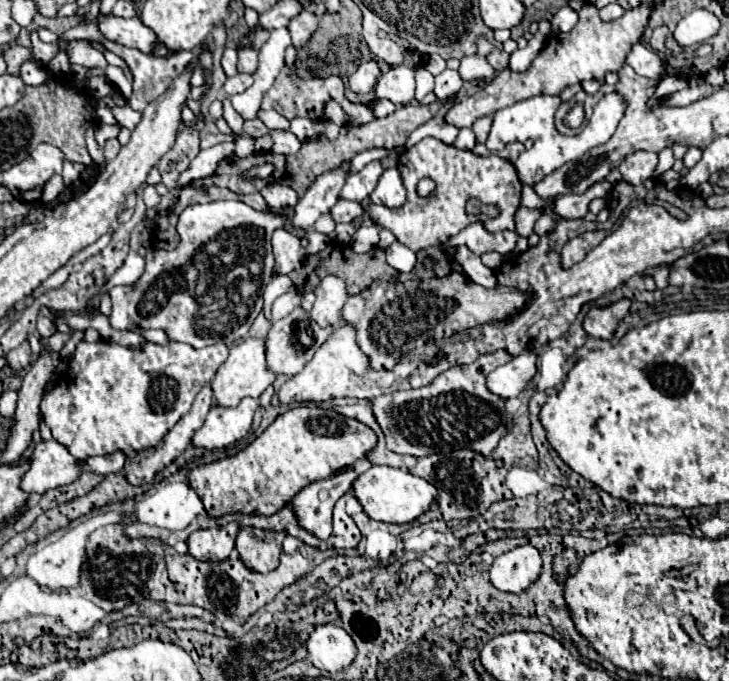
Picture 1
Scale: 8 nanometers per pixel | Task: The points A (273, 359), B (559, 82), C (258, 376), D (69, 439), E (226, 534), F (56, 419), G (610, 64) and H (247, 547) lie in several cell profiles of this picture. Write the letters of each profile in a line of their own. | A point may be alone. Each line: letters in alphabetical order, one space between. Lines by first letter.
A
B G
C
D F
E
H

